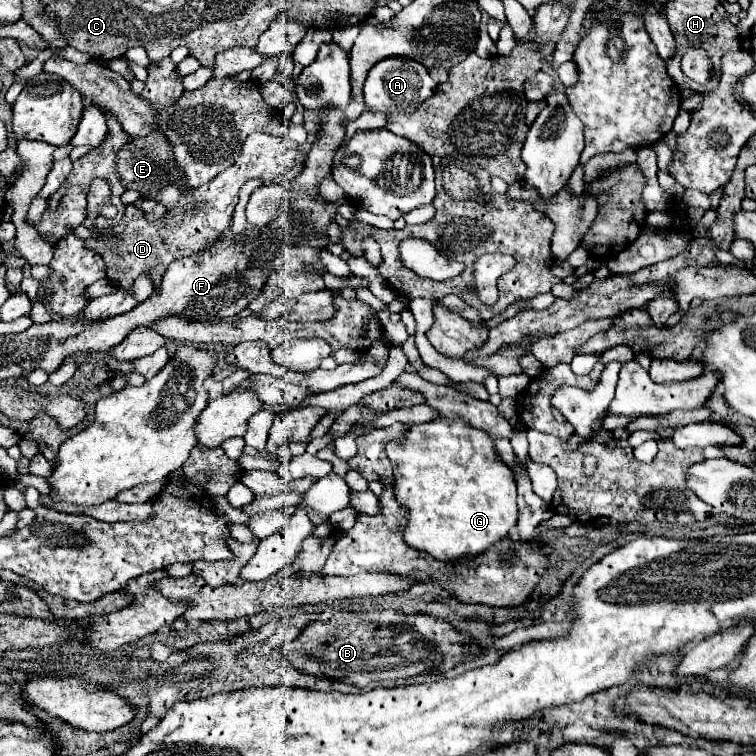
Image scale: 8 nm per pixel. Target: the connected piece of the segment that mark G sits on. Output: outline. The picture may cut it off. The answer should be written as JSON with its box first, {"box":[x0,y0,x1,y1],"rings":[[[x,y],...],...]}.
{"box":[385,418,517,562],"rings":[[[435,418],[431,422],[425,422],[425,424],[417,424],[417,426],[411,426],[403,438],[399,440],[393,440],[393,442],[387,442],[385,446],[385,452],[387,452],[387,458],[391,460],[391,466],[393,466],[393,474],[395,474],[395,488],[397,488],[397,500],[401,504],[405,504],[409,508],[409,524],[405,528],[405,542],[415,548],[415,550],[421,550],[421,552],[427,552],[431,554],[435,560],[441,560],[441,562],[447,562],[447,560],[459,560],[459,556],[477,556],[481,552],[485,552],[491,544],[503,540],[509,530],[517,524],[517,484],[515,484],[515,472],[499,460],[497,456],[497,450],[495,450],[495,440],[493,436],[489,436],[487,432],[483,430],[477,430],[477,428],[471,428],[465,420],[461,418]]]}

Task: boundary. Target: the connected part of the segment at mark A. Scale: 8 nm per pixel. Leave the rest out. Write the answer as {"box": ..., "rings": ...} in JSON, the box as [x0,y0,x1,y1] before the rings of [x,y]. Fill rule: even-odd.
{"box":[363,58,437,114],"rings":[[[387,58],[369,70],[363,96],[369,110],[381,110],[387,114],[389,112],[415,112],[427,98],[435,94],[435,90],[437,90],[437,84],[431,80],[423,64],[417,64],[413,60],[403,60],[403,58]]]}

